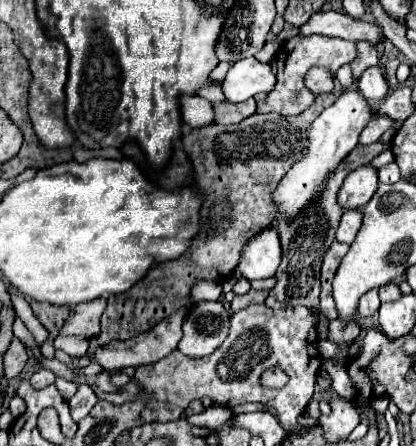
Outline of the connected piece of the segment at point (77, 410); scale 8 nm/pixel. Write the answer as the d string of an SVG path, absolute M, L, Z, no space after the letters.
M83 383L83 385L79 385L79 391L75 393L75 397L70 399L68 403L73 421L79 423L83 417L89 415L89 411L97 403L97 395L93 393L93 389L87 383Z

